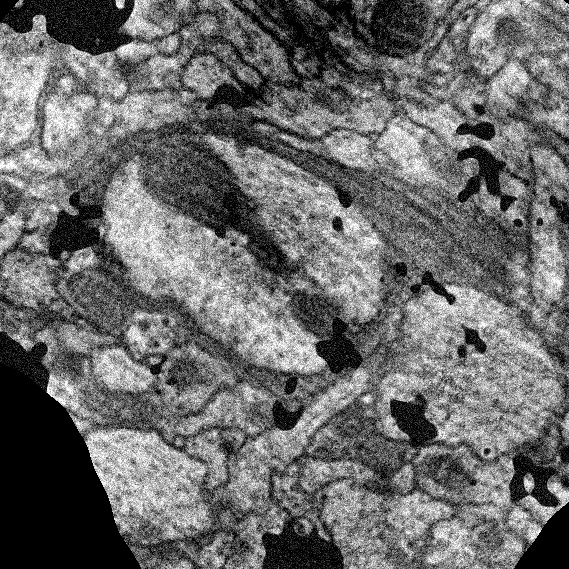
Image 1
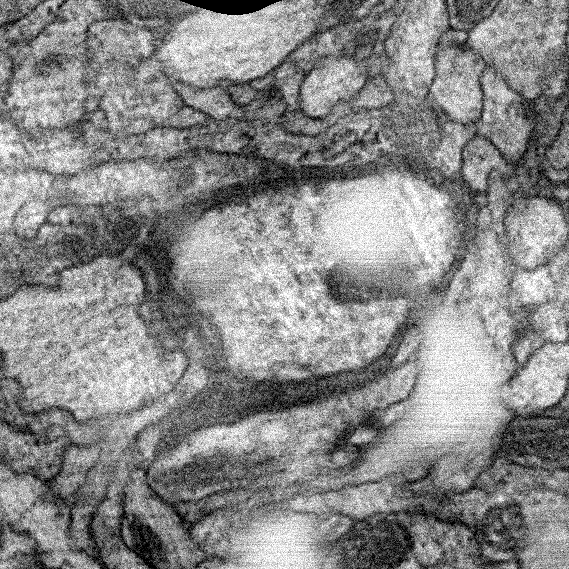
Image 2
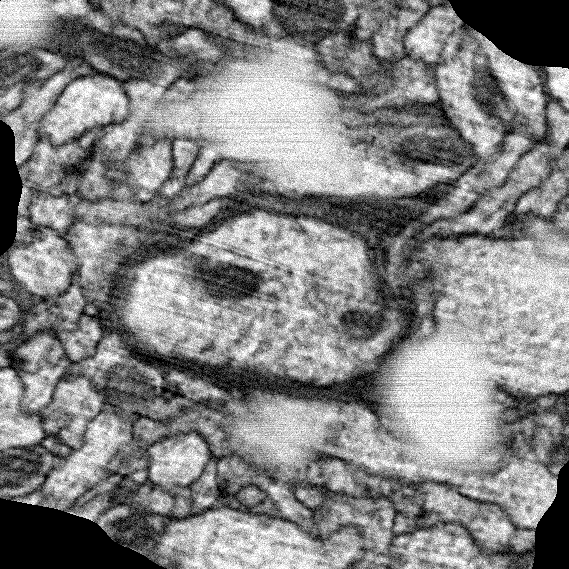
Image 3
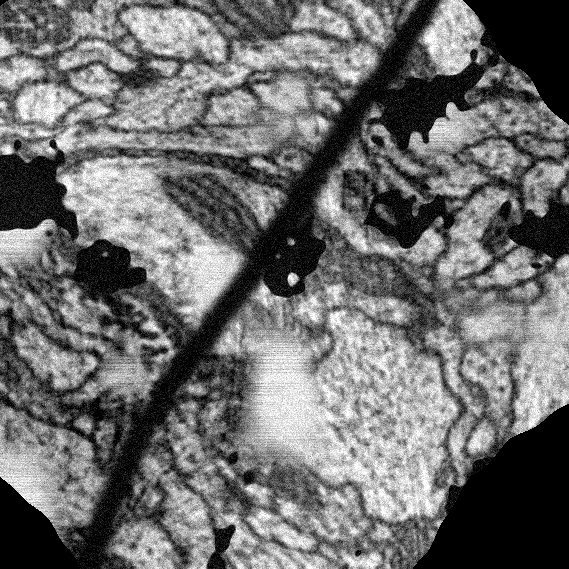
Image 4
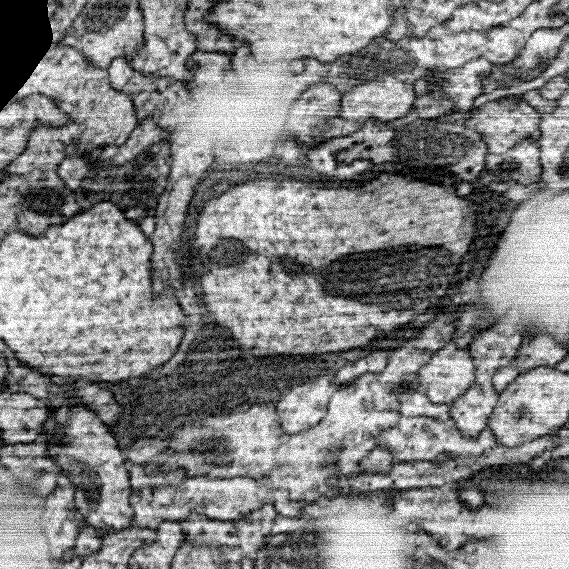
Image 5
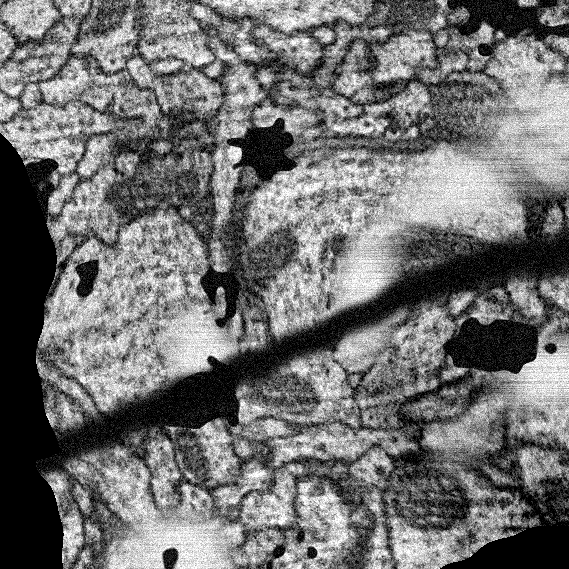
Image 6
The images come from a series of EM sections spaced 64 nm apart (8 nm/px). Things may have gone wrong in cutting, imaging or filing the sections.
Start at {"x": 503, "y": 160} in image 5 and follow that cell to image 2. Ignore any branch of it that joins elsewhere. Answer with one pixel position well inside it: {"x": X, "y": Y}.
{"x": 507, "y": 119}

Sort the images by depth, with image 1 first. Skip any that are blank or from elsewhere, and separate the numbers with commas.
1, 5, 6, 4, 2, 3

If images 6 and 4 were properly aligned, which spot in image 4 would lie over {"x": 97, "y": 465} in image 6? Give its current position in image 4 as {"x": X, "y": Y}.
{"x": 563, "y": 320}

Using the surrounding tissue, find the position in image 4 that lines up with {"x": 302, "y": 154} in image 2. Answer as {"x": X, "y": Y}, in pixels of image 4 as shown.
{"x": 148, "y": 338}

